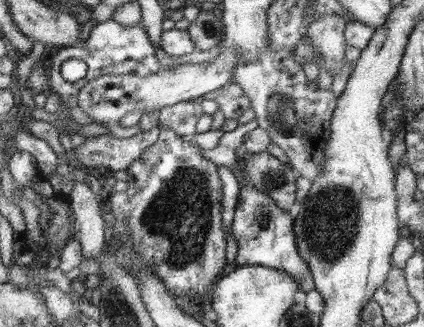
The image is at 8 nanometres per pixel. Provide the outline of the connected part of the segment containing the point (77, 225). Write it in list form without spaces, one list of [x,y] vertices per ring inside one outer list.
[[[80,181],[73,182],[68,196],[69,206],[73,210],[73,236],[78,238],[82,248],[83,260],[94,258],[106,249],[104,218],[97,195]]]

